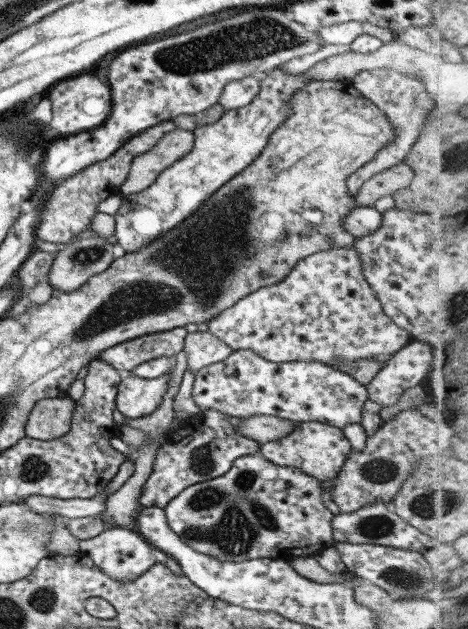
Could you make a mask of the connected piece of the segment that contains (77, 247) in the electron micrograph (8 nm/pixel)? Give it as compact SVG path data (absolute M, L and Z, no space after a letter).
M103 238L80 239L55 253L48 279L57 290L73 292L113 263L113 244Z

